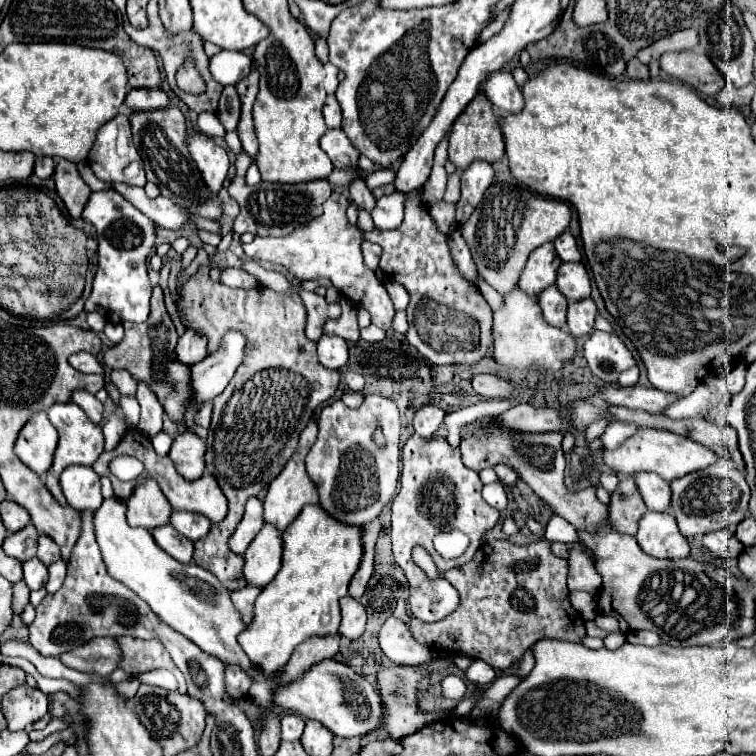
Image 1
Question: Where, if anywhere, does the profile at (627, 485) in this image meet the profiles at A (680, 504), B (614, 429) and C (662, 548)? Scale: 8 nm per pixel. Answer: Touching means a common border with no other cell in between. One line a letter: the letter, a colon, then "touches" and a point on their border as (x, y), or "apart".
A: apart
B: apart
C: touches (638, 522)

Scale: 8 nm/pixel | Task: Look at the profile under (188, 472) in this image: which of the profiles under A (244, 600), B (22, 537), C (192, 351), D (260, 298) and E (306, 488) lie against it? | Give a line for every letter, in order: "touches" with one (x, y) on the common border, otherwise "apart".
A: apart
B: apart
C: apart
D: touches (204, 456)
E: apart

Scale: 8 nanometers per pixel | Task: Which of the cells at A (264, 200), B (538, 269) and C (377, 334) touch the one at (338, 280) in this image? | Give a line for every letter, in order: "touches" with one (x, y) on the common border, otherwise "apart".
A: touches (301, 226)
B: apart
C: touches (378, 326)

